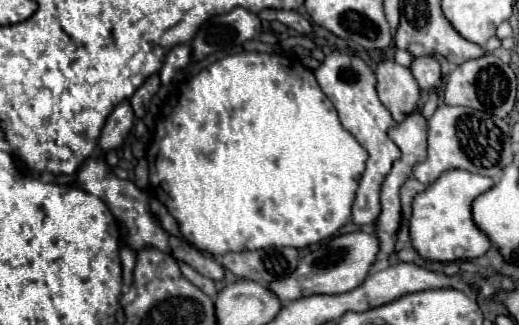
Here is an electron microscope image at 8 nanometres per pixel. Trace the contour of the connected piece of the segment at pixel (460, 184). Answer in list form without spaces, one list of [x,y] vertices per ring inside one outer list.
[[[454,169],[444,171],[432,185],[422,191],[412,203],[412,217],[410,217],[410,237],[414,249],[430,261],[460,261],[460,259],[476,259],[482,257],[490,249],[490,239],[472,219],[472,201],[486,193],[494,181],[484,175],[474,175],[470,171]]]

